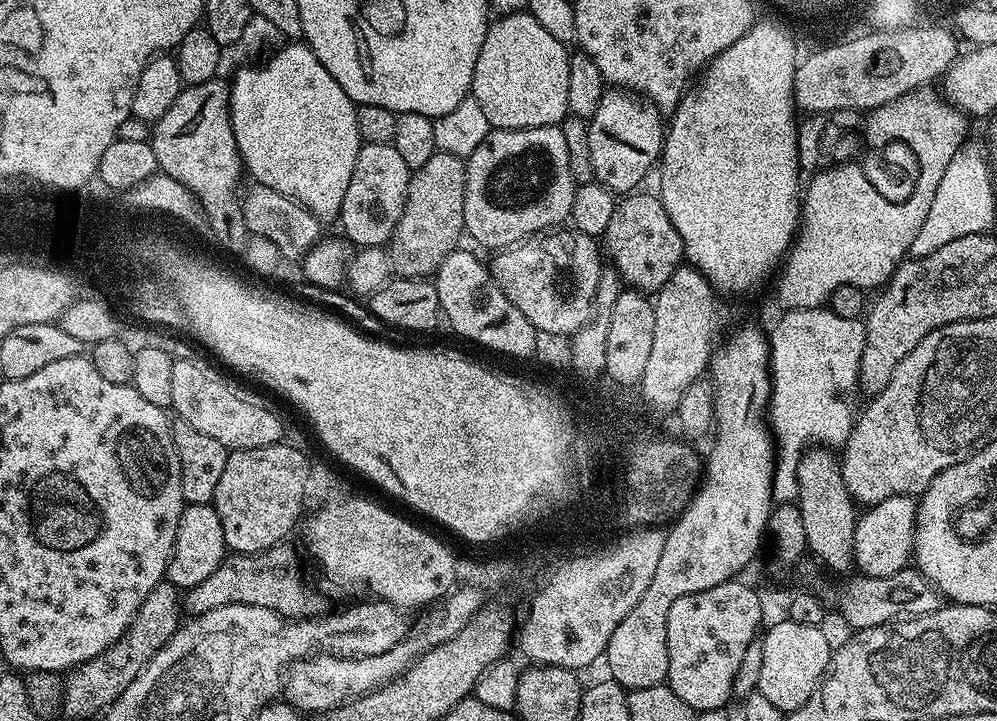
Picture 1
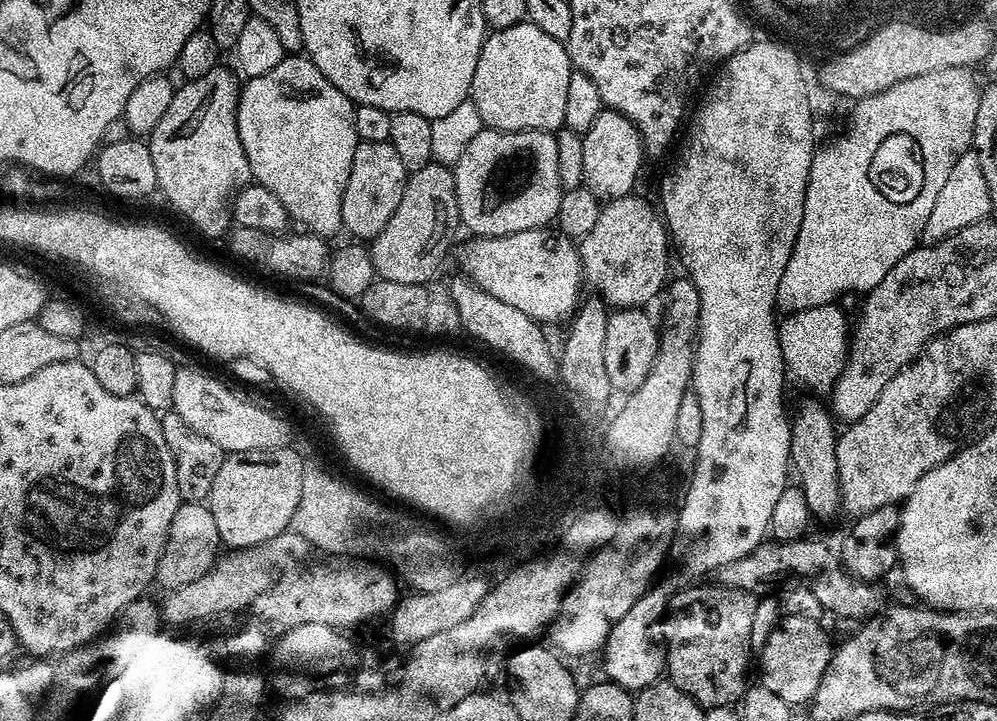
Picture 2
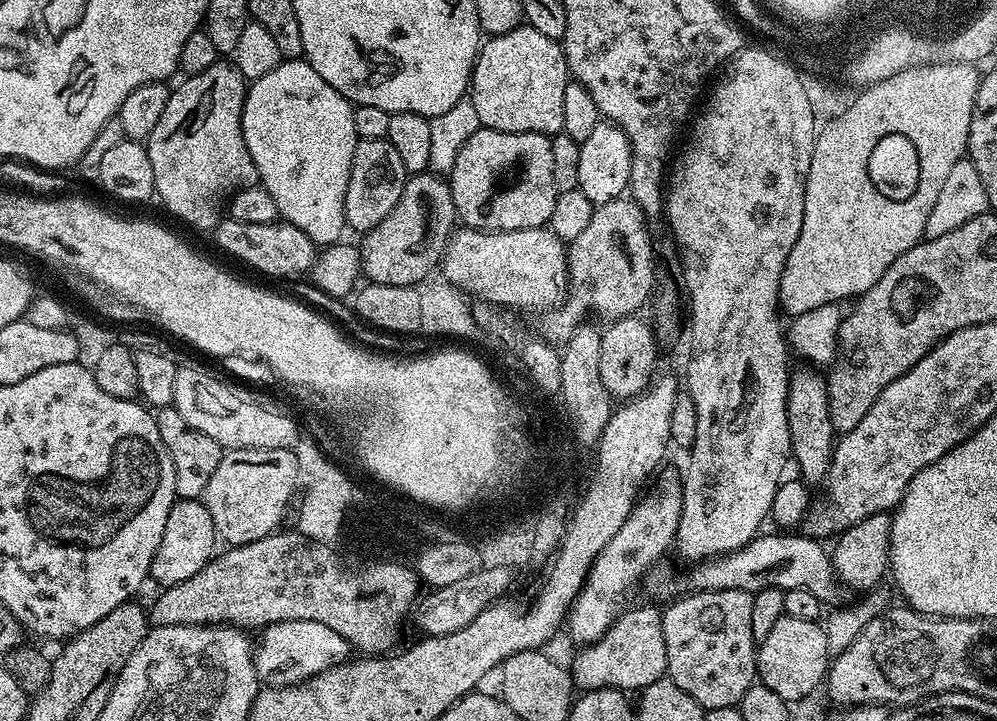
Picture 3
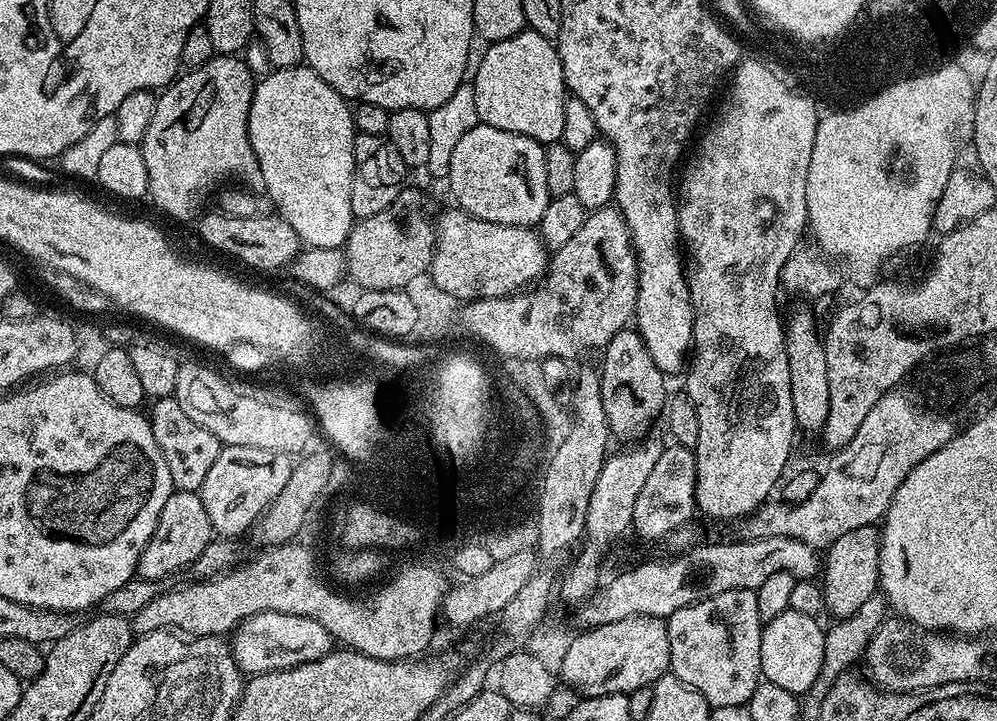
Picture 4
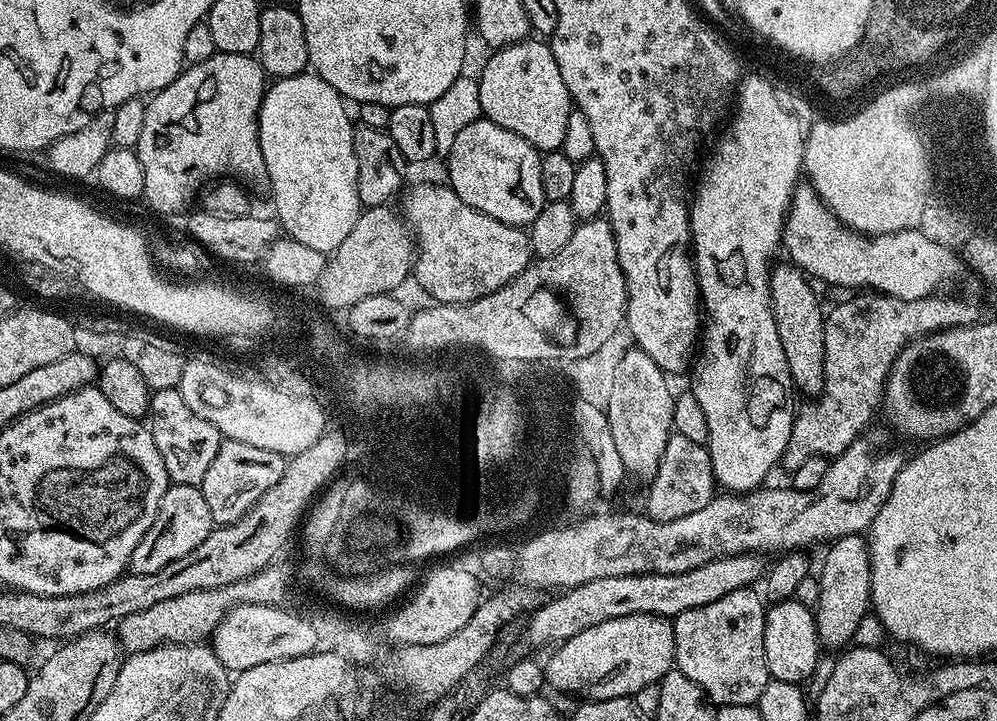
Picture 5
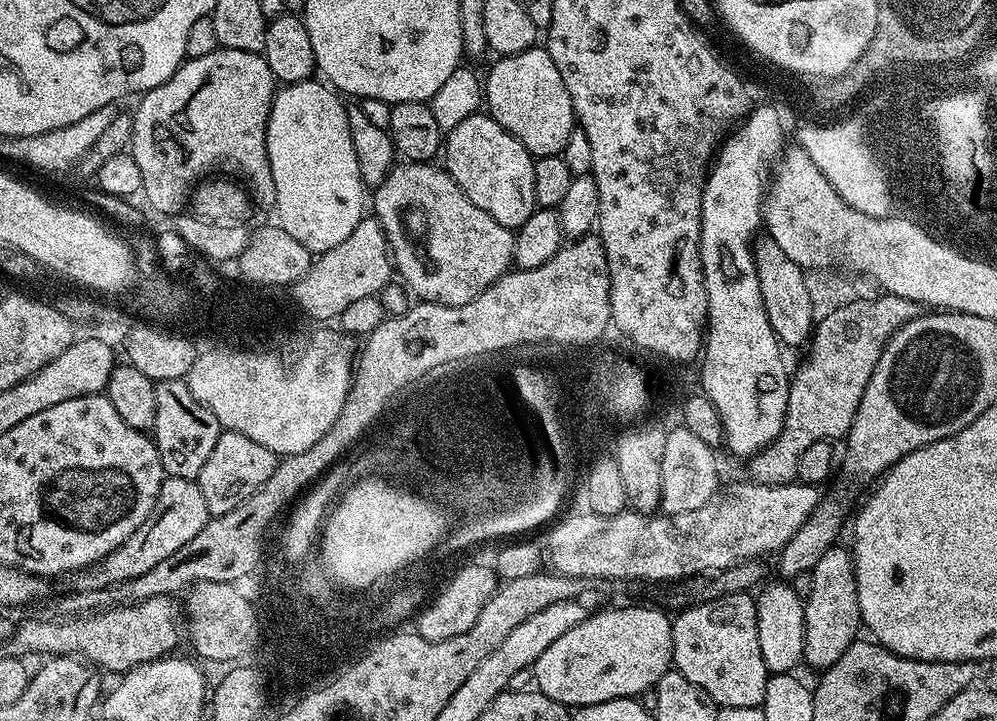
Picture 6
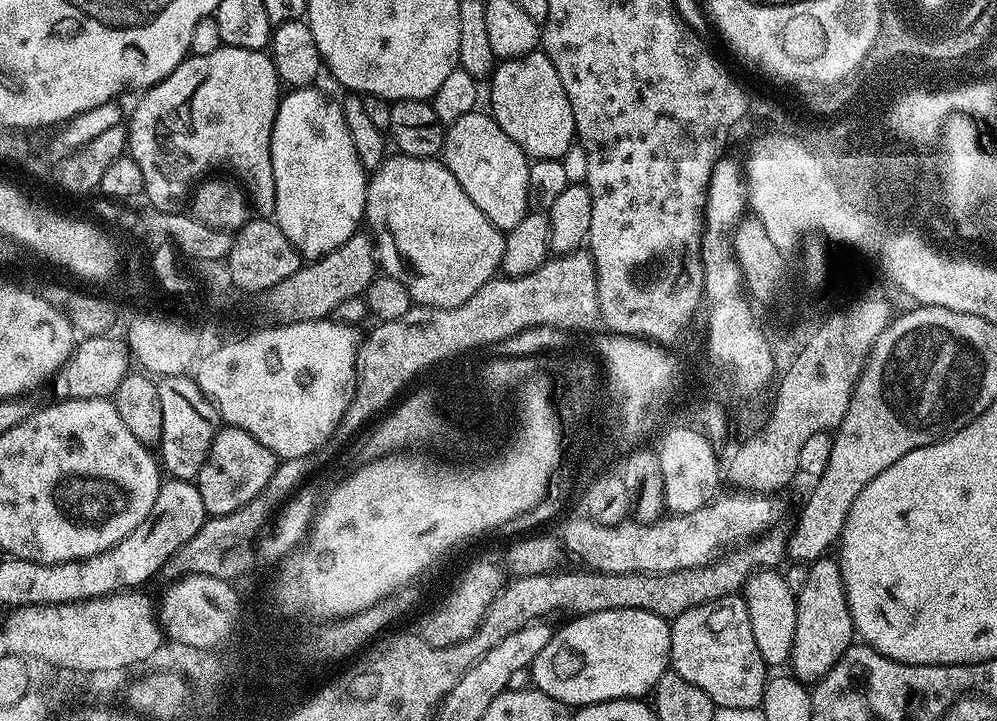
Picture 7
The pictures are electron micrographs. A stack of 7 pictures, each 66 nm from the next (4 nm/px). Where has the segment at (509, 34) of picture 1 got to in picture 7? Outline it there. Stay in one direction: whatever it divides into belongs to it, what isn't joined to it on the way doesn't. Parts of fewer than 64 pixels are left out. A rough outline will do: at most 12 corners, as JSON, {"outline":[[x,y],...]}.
{"outline":[[543,50],[500,60],[493,120],[532,160],[574,145],[570,98]]}

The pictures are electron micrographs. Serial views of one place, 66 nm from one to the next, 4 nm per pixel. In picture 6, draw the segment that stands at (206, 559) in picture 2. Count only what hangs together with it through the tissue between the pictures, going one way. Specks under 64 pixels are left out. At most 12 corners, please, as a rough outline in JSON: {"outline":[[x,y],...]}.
{"outline":[[168,476],[154,510],[71,577],[93,592],[178,554],[210,513],[196,480]]}

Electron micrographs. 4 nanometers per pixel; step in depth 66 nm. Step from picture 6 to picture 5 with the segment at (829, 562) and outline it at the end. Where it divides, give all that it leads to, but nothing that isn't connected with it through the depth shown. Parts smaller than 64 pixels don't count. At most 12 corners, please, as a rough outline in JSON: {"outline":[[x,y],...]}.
{"outline":[[863,535],[831,541],[814,609],[825,649],[853,643],[872,603]]}

